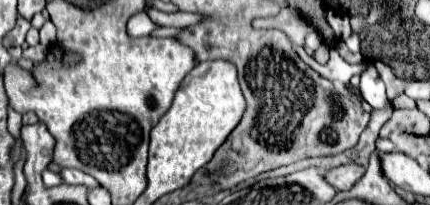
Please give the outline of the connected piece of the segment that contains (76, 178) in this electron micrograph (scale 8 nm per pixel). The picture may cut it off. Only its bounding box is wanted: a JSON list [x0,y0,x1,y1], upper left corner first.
[59,169,99,189]

